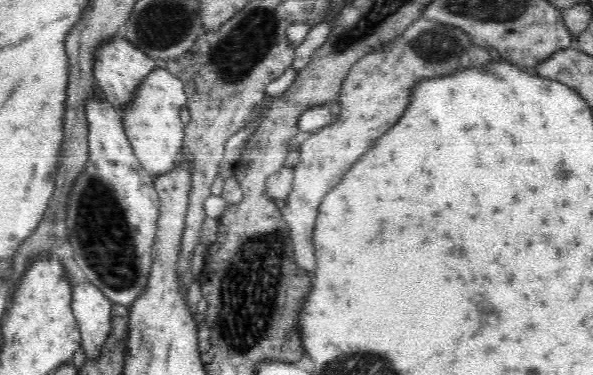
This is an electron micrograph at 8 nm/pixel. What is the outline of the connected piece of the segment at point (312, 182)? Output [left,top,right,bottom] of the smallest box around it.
[280,18,471,274]

